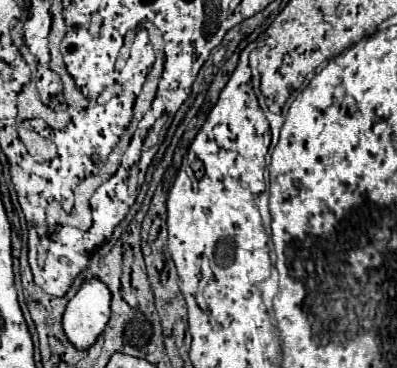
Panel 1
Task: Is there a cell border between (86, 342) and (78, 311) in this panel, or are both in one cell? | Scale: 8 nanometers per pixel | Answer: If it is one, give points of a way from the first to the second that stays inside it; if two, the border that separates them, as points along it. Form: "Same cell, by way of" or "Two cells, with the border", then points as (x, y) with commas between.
Same cell, by way of (85, 325)

